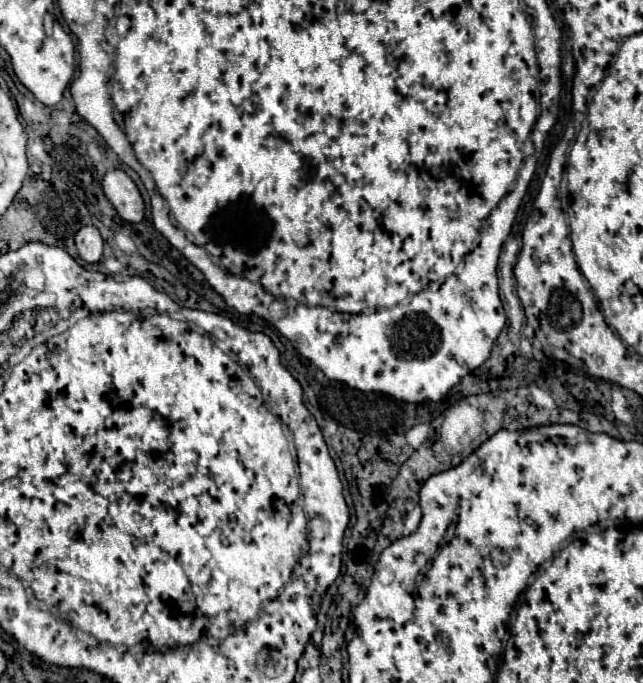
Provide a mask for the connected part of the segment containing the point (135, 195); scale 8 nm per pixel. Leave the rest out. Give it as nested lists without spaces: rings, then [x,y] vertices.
[[[108,170],[102,180],[102,190],[120,218],[124,218],[126,222],[134,224],[144,218],[144,200],[140,196],[140,190],[124,170]]]

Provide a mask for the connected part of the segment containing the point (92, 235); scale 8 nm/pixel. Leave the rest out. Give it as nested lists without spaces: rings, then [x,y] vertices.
[[[84,226],[78,230],[76,234],[76,248],[78,248],[78,256],[88,262],[100,262],[102,260],[102,248],[104,248],[104,240],[98,232],[98,228],[94,226]]]

